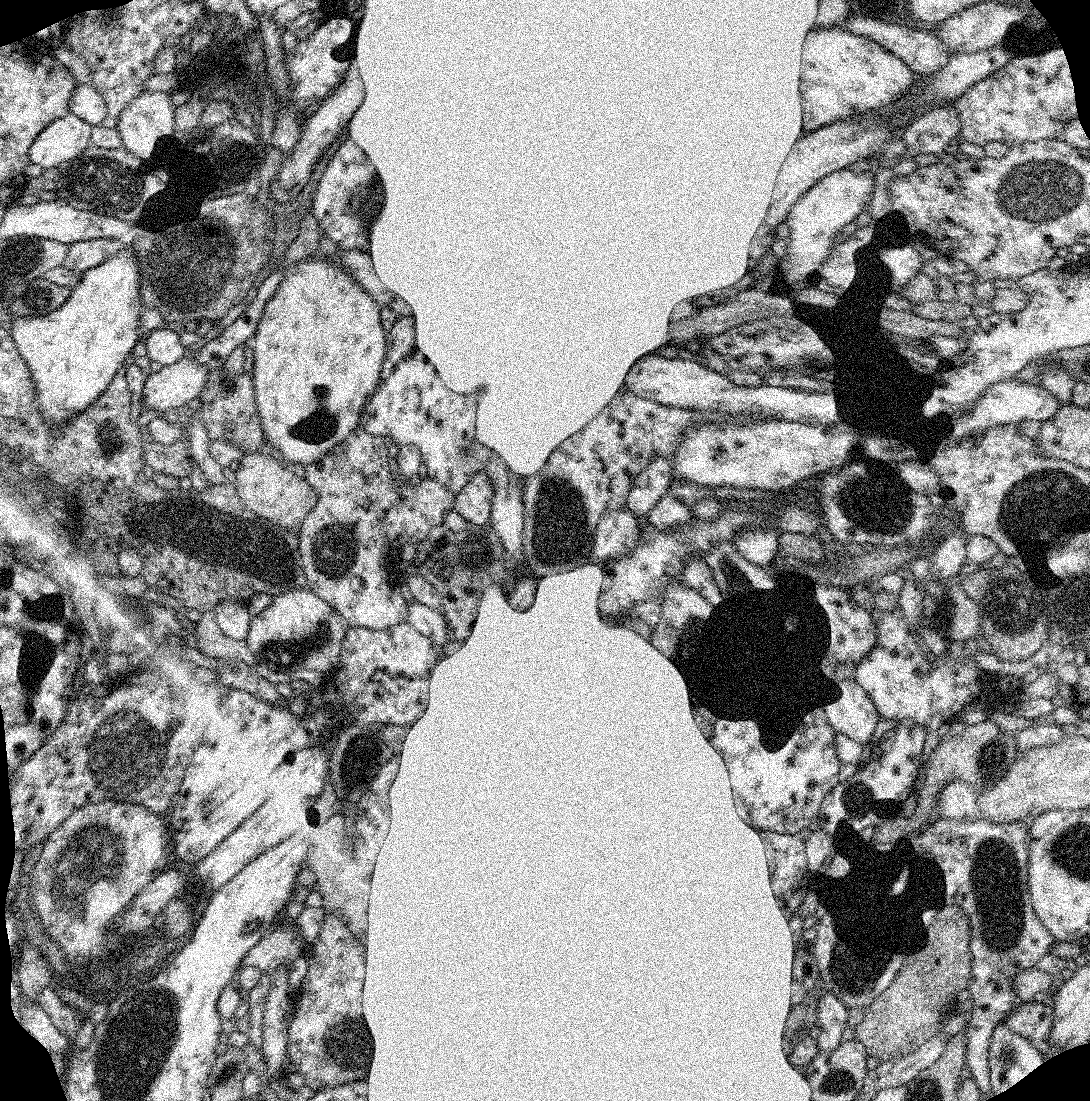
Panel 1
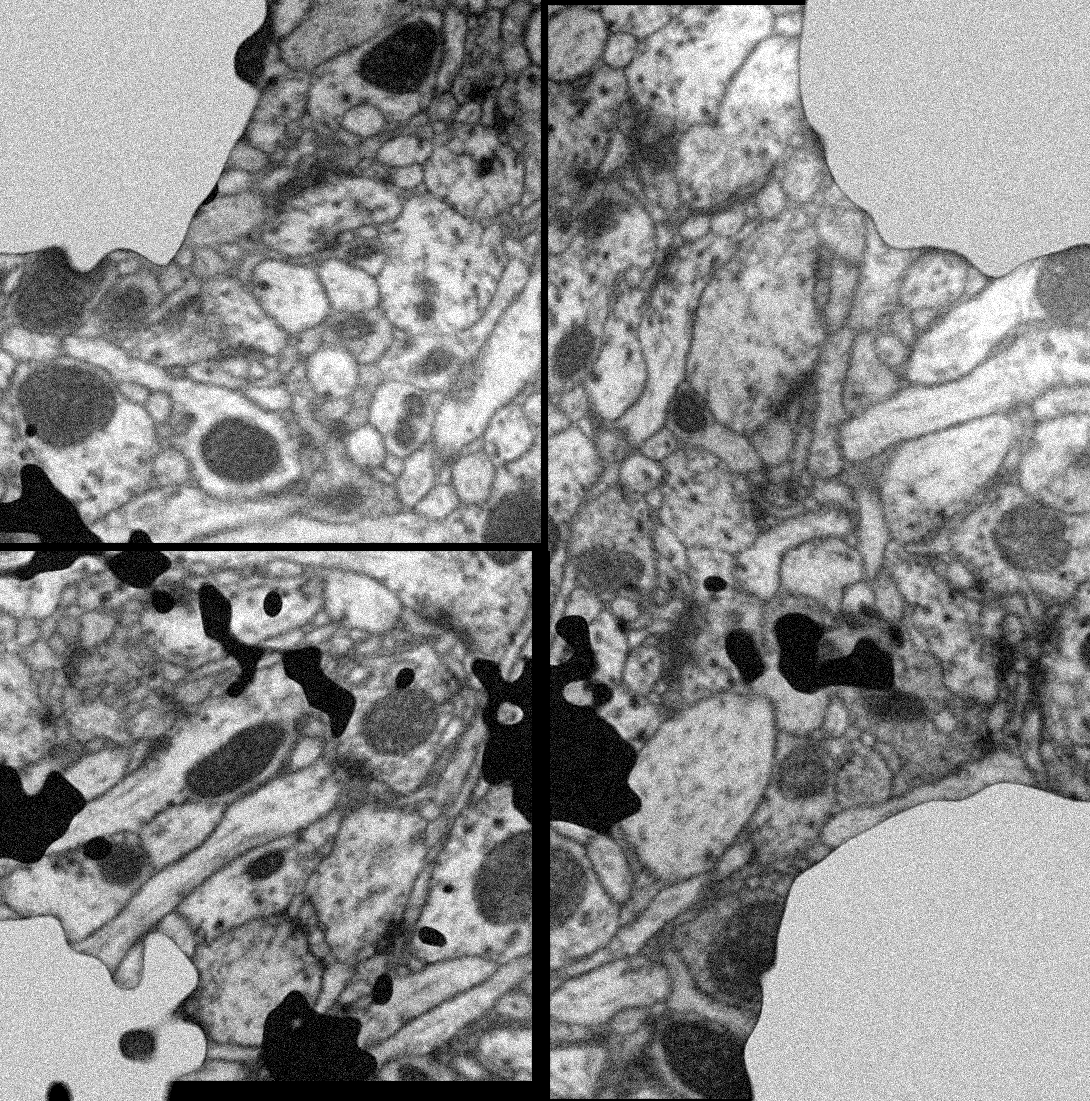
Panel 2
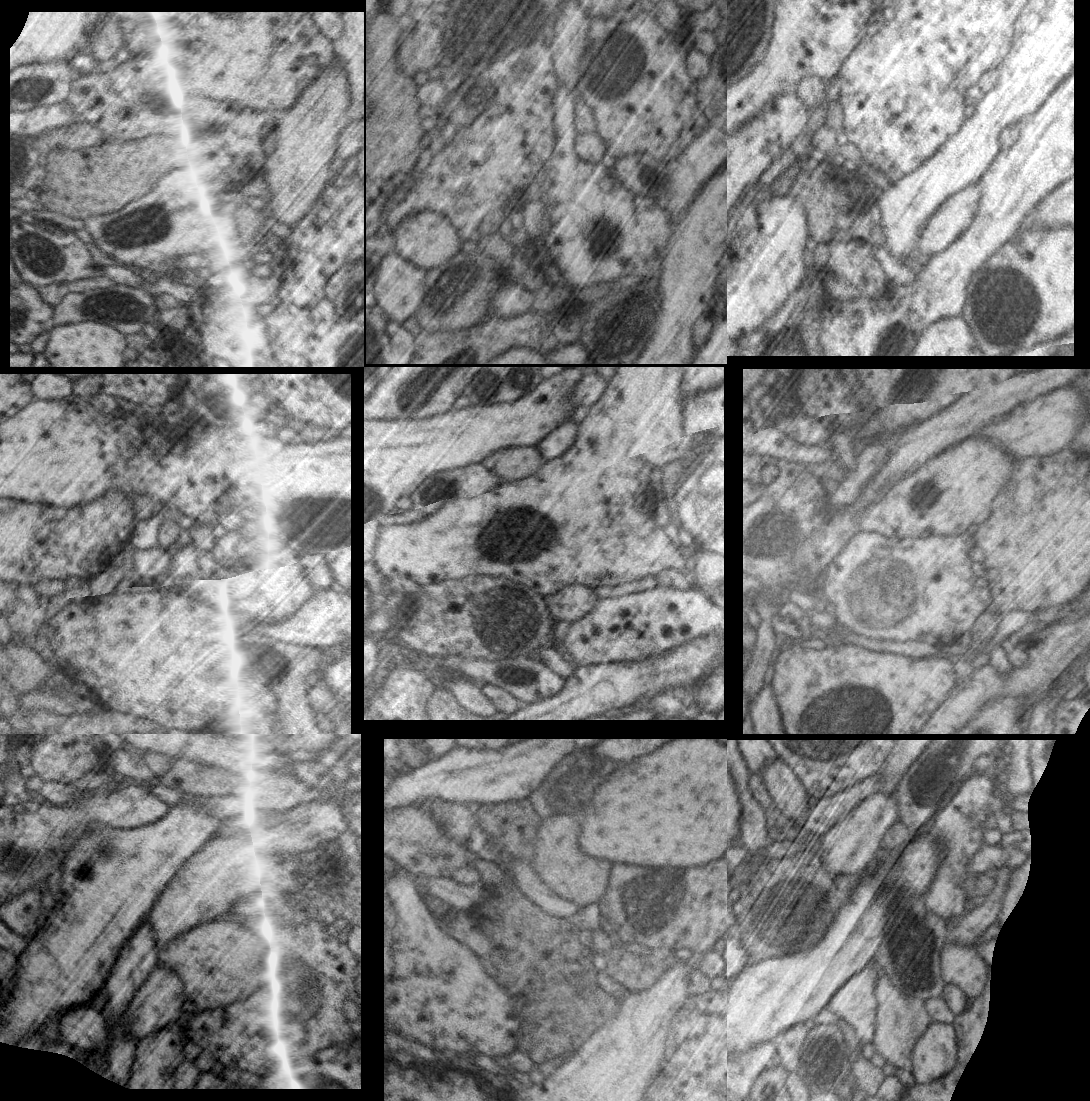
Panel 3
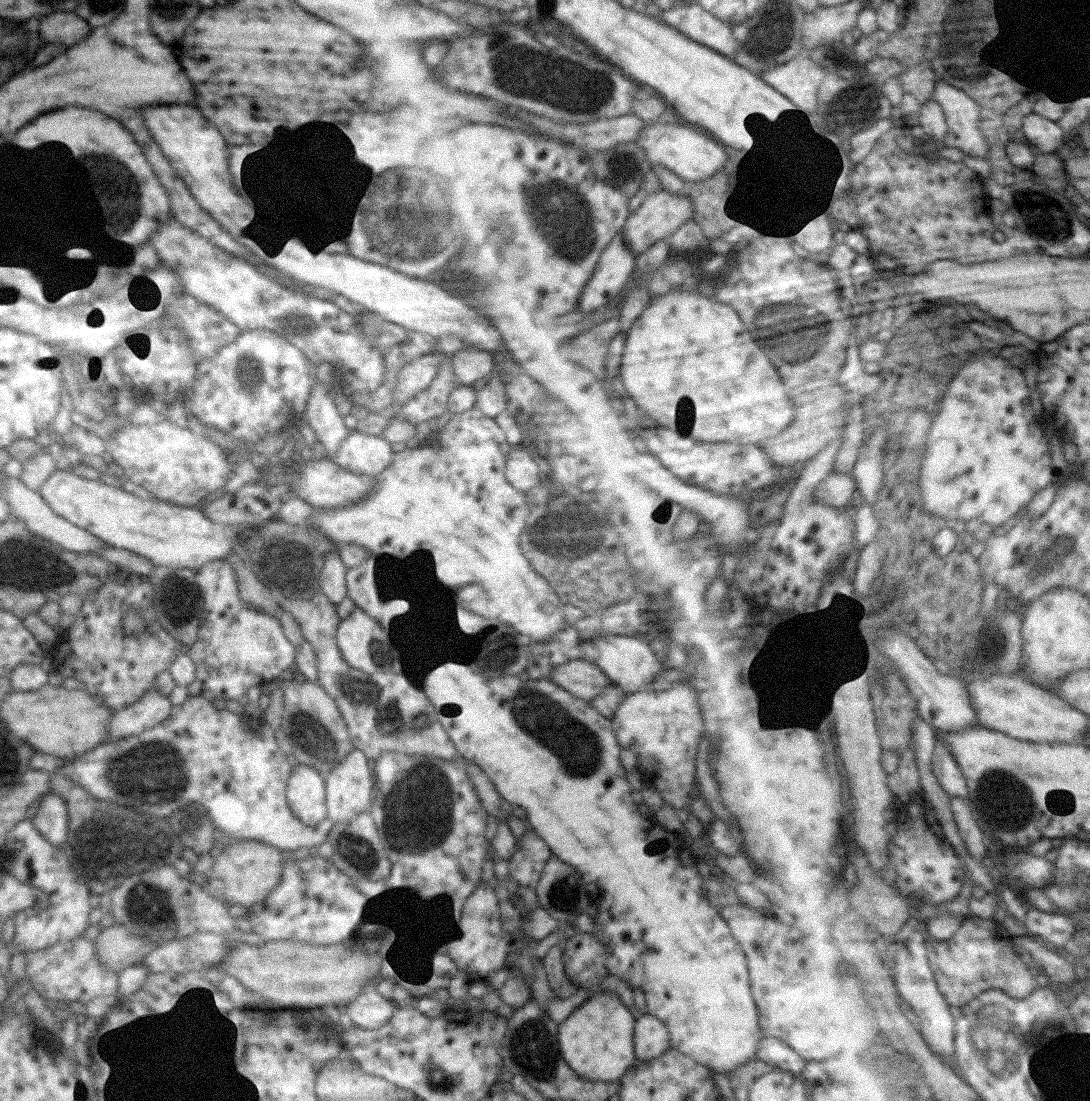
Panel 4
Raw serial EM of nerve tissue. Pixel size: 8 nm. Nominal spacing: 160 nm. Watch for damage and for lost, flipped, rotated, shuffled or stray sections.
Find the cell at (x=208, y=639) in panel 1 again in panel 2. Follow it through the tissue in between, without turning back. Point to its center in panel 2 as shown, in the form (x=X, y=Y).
(x=889, y=606)

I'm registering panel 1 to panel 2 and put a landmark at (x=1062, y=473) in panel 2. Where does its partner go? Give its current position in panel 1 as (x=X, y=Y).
(x=108, y=839)

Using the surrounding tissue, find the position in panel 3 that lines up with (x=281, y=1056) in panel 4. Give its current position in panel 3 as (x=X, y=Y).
(x=212, y=139)

